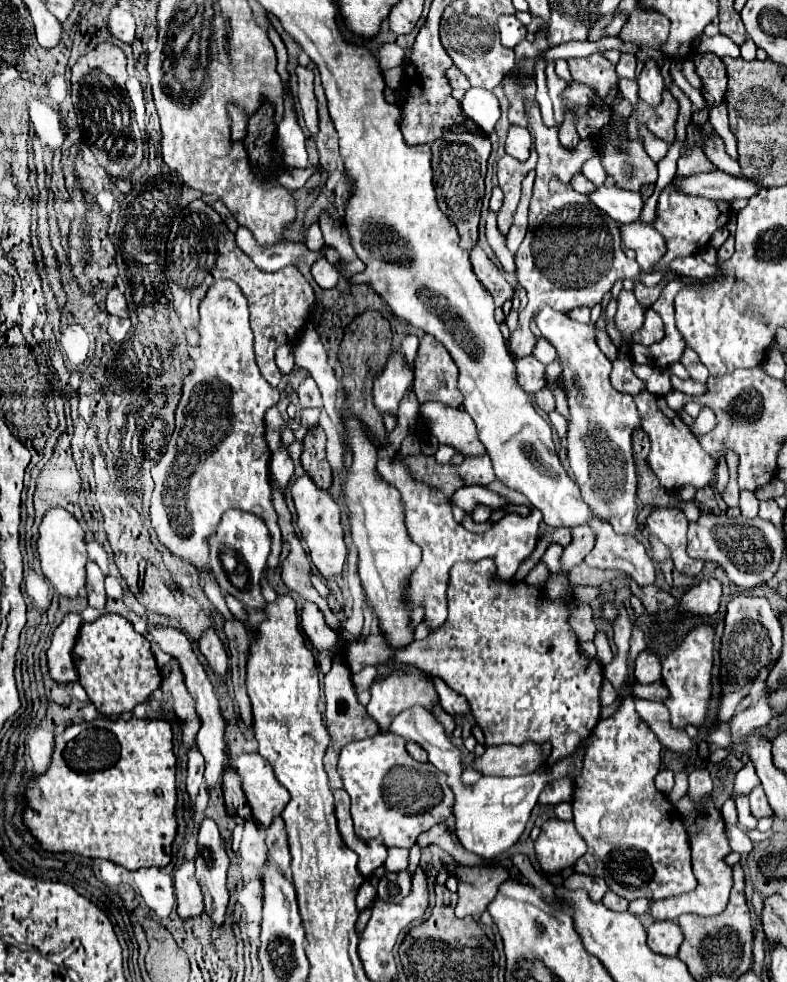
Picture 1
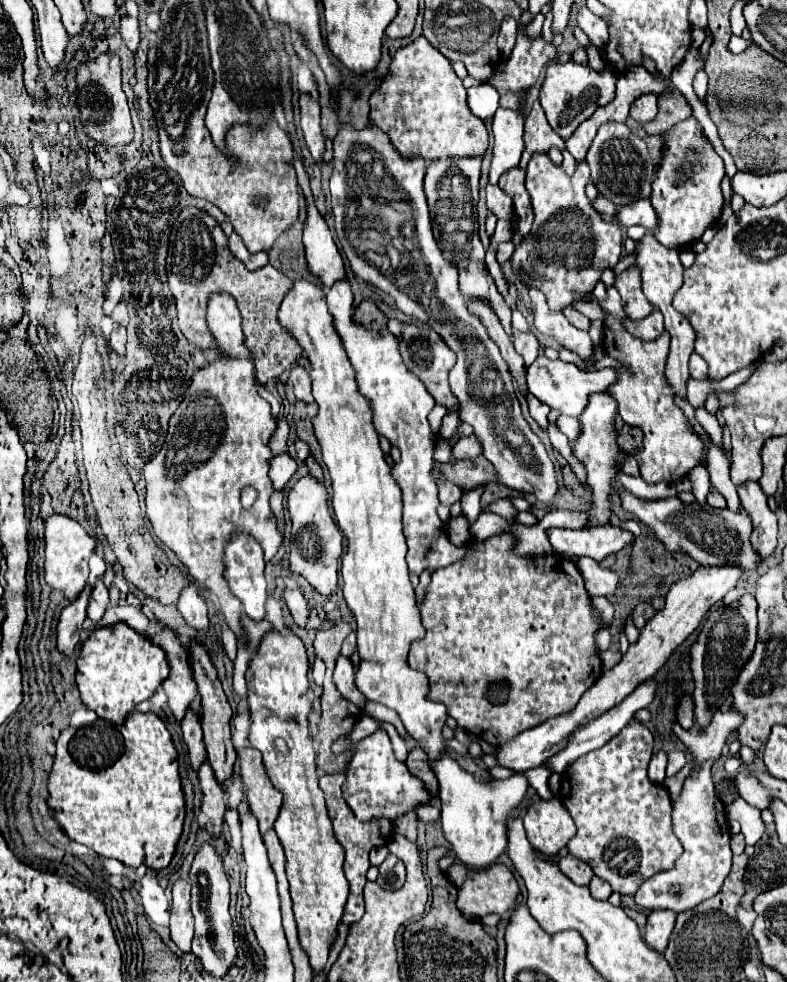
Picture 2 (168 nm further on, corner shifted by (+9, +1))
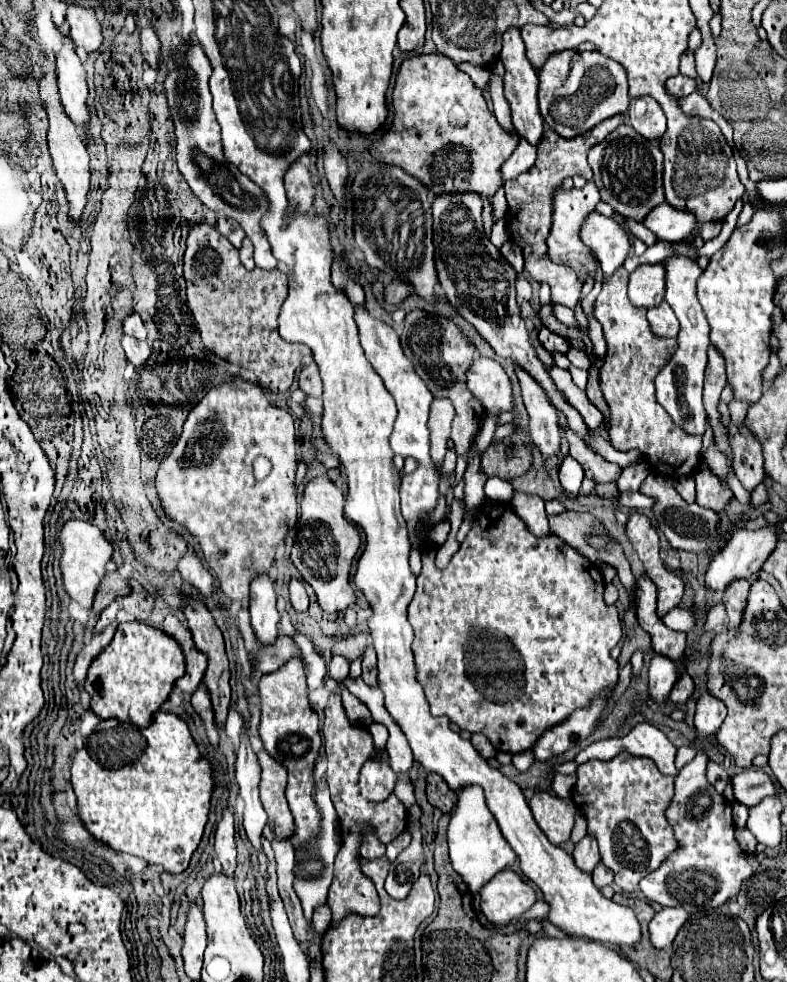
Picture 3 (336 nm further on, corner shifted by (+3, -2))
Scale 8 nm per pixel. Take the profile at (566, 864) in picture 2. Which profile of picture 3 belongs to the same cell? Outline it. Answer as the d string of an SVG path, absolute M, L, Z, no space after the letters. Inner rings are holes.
M589 835L583 837L583 839L575 845L573 859L575 859L575 865L577 865L581 871L585 871L585 873L593 873L595 865L601 861L595 839L589 837Z

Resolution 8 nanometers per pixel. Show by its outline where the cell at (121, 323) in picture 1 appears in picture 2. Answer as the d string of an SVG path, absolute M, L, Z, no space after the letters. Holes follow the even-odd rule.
M113 326L113 332L111 332L111 336L109 336L109 346L119 354L119 356L123 356L127 350L125 350L125 344L127 344L127 332L125 332L125 328L123 326Z

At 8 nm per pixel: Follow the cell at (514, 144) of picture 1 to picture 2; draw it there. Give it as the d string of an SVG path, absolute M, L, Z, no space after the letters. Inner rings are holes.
M499 108L493 116L493 160L489 168L489 184L498 184L501 174L519 166L525 150L523 120L513 110Z

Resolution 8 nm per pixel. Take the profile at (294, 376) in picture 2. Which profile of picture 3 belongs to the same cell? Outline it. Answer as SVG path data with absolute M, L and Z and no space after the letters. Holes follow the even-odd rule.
M307 365L307 367L301 369L301 373L299 373L299 389L305 395L321 397L321 379L319 379L317 365Z

